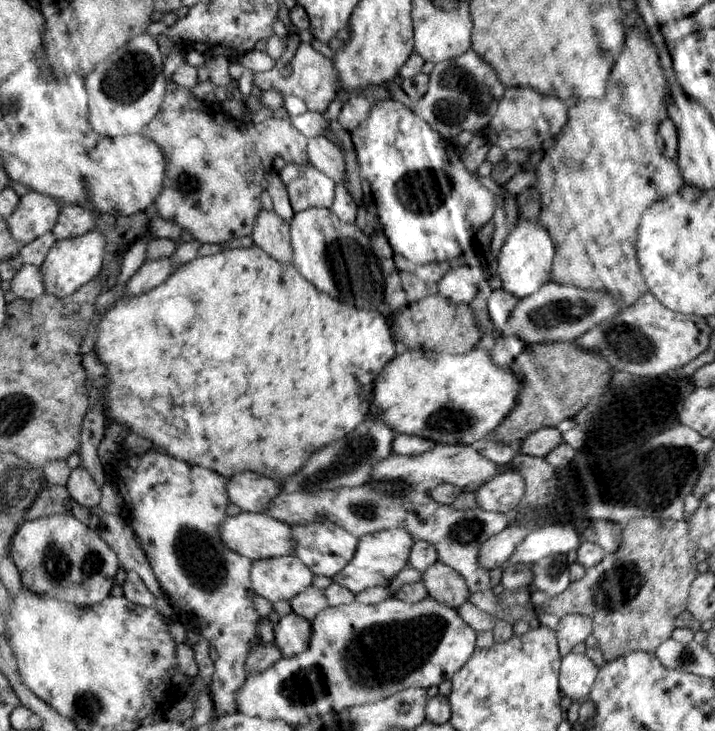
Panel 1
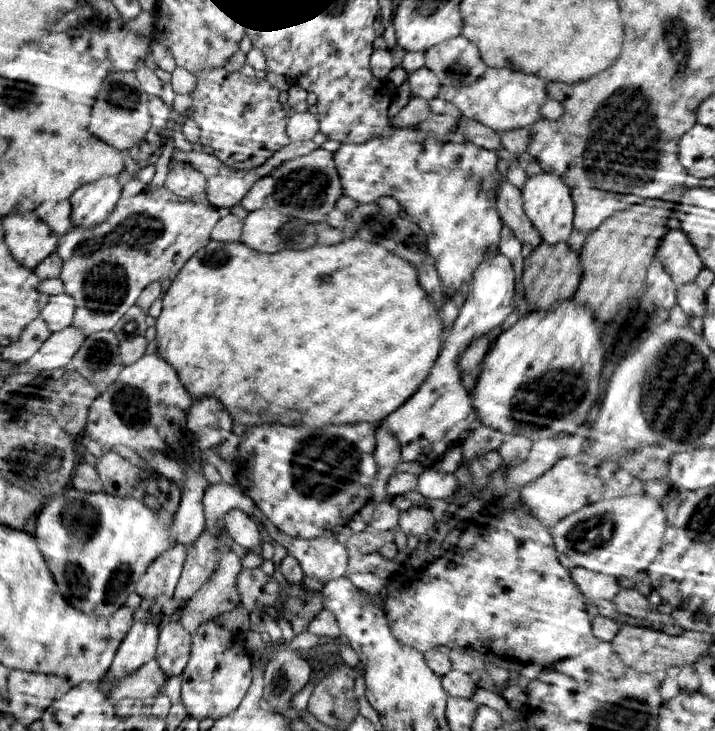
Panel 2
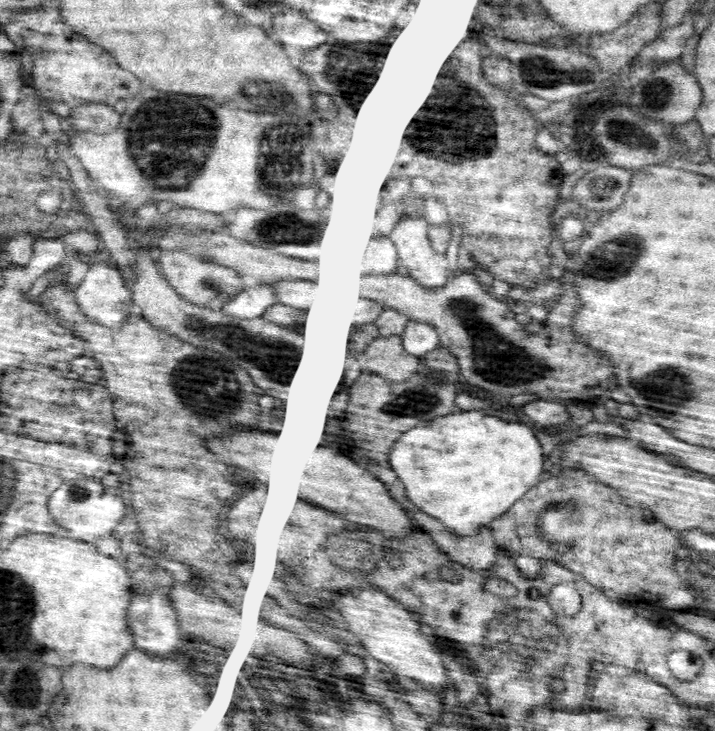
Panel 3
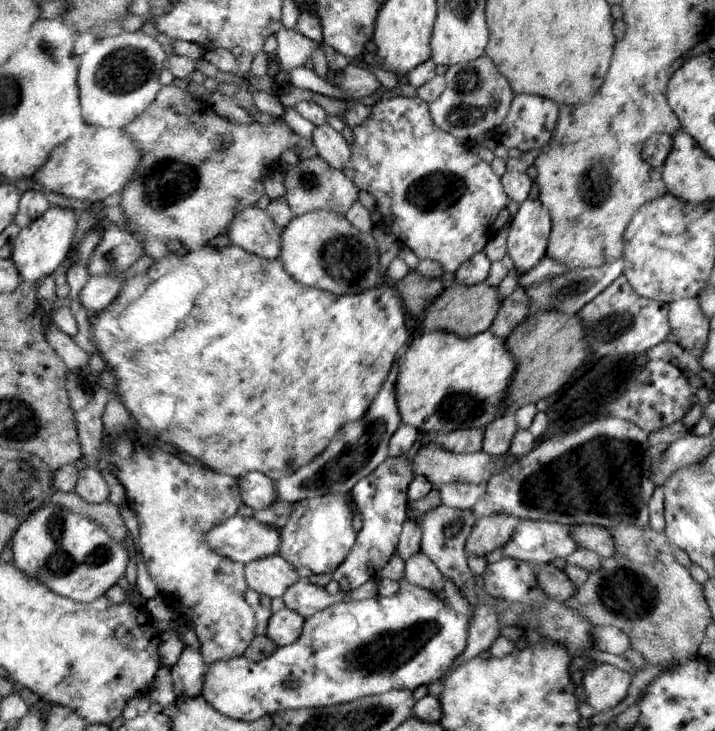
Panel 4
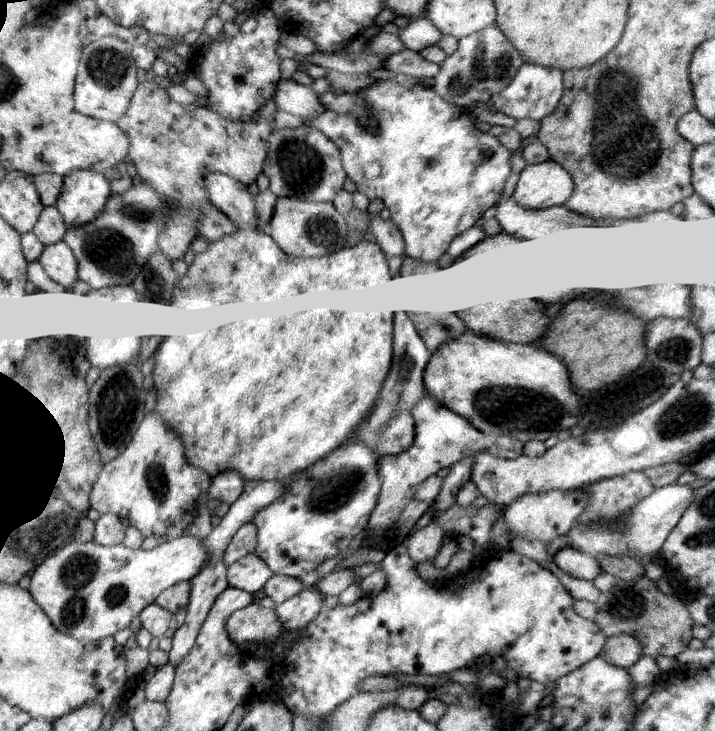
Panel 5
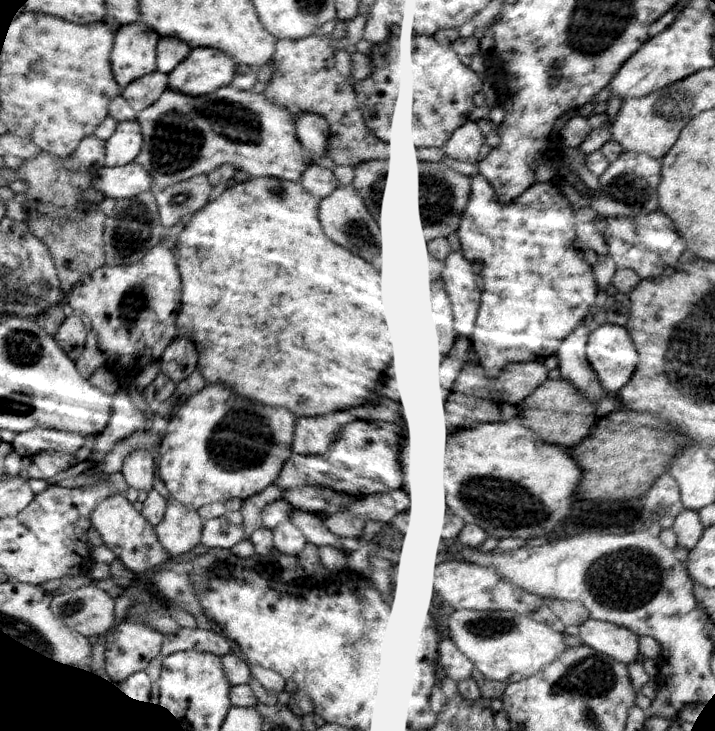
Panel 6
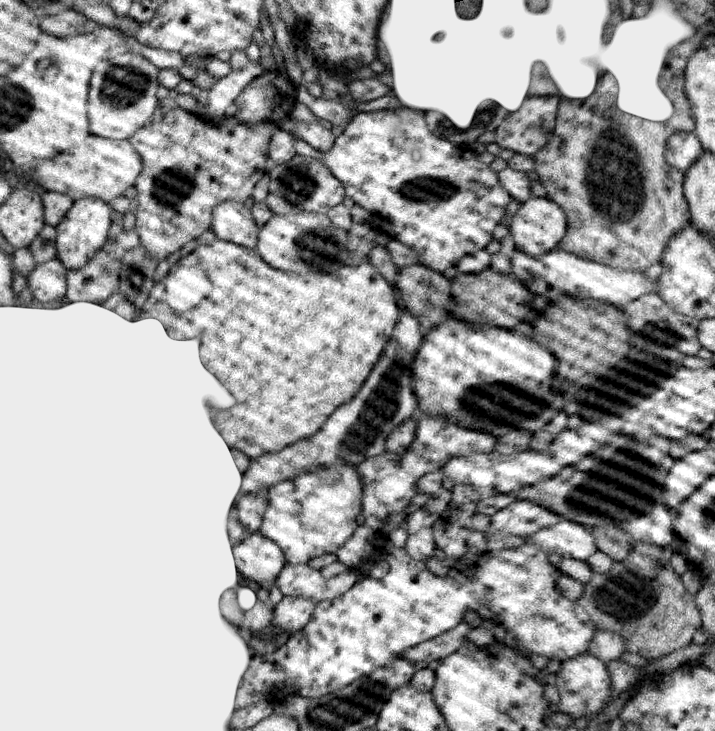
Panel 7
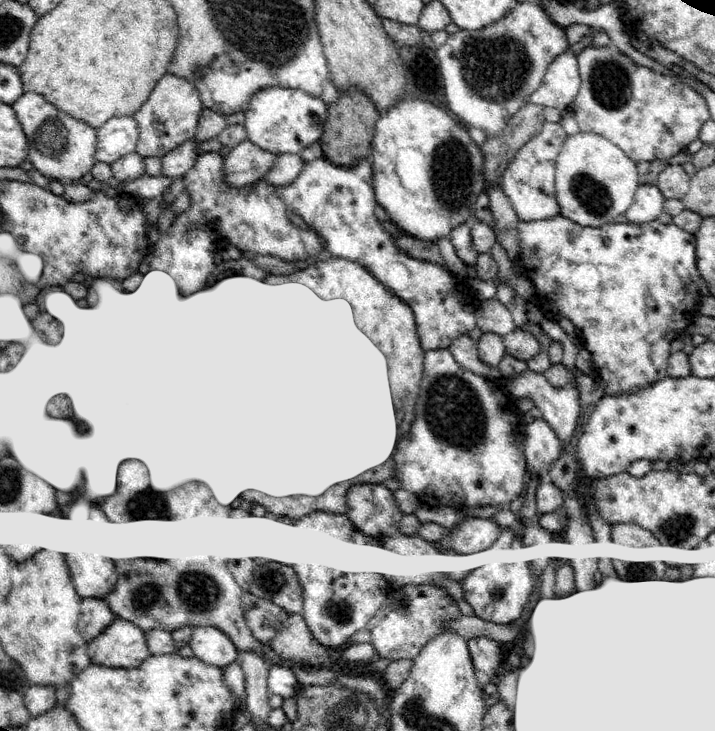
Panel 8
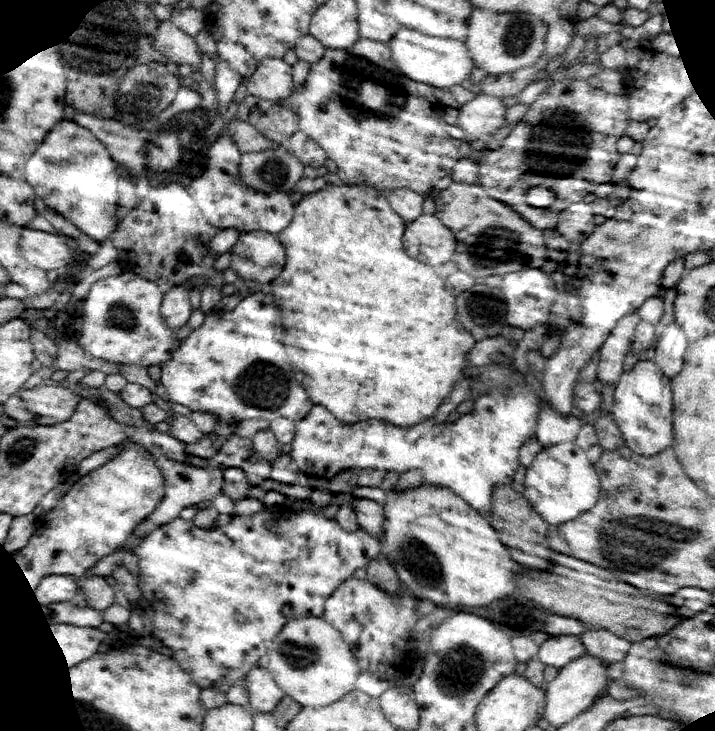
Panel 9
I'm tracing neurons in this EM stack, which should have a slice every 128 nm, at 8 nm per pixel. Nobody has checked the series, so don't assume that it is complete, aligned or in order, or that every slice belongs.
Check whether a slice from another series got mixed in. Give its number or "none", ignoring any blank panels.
3

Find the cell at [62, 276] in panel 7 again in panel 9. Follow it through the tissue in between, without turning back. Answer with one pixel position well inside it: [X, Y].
[274, 77]

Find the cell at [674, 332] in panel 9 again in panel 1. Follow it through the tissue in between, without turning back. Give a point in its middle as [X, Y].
[460, 95]

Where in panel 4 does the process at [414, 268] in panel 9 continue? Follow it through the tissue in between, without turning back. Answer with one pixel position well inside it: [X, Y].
[269, 379]

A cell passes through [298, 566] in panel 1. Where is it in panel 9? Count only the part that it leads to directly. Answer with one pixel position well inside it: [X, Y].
[176, 308]

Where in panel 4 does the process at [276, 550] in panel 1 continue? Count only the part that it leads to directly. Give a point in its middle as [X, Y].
[242, 539]

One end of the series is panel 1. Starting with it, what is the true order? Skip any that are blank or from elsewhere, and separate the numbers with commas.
1, 4, 7, 5, 6, 2, 8, 9

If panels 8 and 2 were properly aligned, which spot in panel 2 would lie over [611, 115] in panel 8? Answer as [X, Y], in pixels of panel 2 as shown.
[682, 532]

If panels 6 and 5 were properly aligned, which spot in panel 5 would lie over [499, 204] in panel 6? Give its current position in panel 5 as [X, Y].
[366, 129]

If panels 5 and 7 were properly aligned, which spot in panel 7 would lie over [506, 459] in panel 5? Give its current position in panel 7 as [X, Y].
[502, 457]

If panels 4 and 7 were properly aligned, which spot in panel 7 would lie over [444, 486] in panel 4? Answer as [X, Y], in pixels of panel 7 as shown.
[459, 486]

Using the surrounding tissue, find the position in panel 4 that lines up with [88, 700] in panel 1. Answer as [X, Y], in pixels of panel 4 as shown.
[78, 694]

